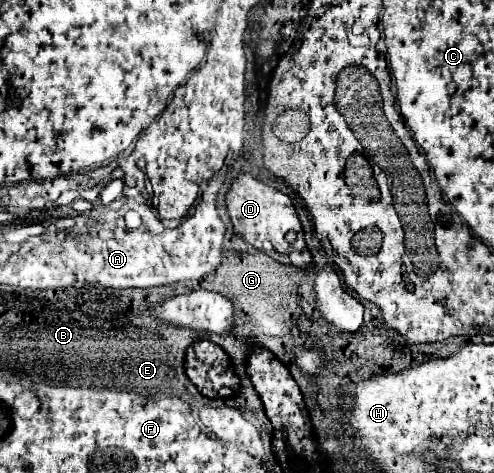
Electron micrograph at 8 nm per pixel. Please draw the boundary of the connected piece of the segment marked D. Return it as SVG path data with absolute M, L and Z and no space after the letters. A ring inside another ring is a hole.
M240 173L226 193L226 209L228 209L228 215L230 215L230 221L232 221L236 235L240 235L246 243L250 243L252 247L256 247L268 255L272 255L272 247L276 247L276 251L280 255L286 255L288 261L296 267L310 265L310 253L308 253L306 243L304 243L302 225L300 225L298 213L292 205L292 199L288 195L276 191L274 187L270 187L258 179L254 179L250 173ZM288 231L298 233L298 239L294 243L288 243L284 239L284 235Z

